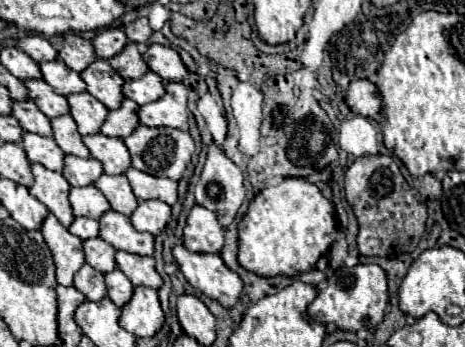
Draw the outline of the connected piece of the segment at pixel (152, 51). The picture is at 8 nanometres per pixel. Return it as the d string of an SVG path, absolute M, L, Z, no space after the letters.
M151 44L143 54L143 60L149 70L159 74L165 82L181 82L187 76L187 68L183 66L179 54L169 46Z

